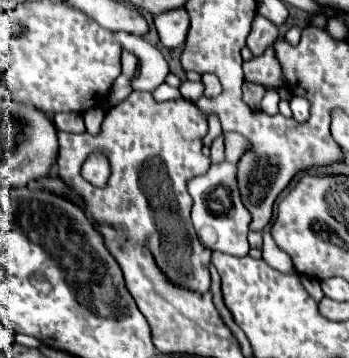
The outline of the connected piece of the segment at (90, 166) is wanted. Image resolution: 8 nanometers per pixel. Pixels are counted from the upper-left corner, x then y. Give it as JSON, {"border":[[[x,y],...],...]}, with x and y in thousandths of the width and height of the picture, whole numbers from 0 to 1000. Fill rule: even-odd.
{"border":[[[289,425],[261,430],[238,458],[238,492],[272,514],[272,520],[295,520],[312,497],[312,450]]]}

